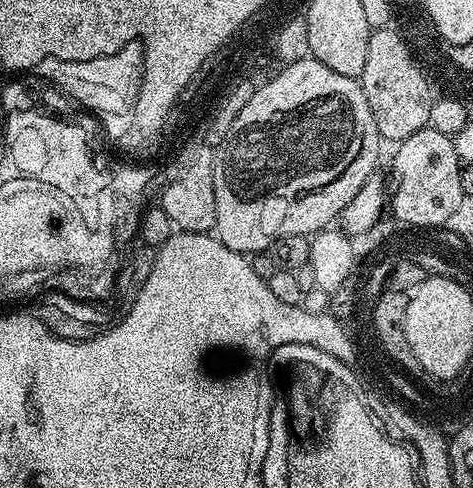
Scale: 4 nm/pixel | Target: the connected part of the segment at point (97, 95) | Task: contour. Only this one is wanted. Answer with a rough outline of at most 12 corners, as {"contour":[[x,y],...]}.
{"contour":[[145,48],[109,59],[48,62],[57,83],[89,106],[133,113],[143,91]]}

